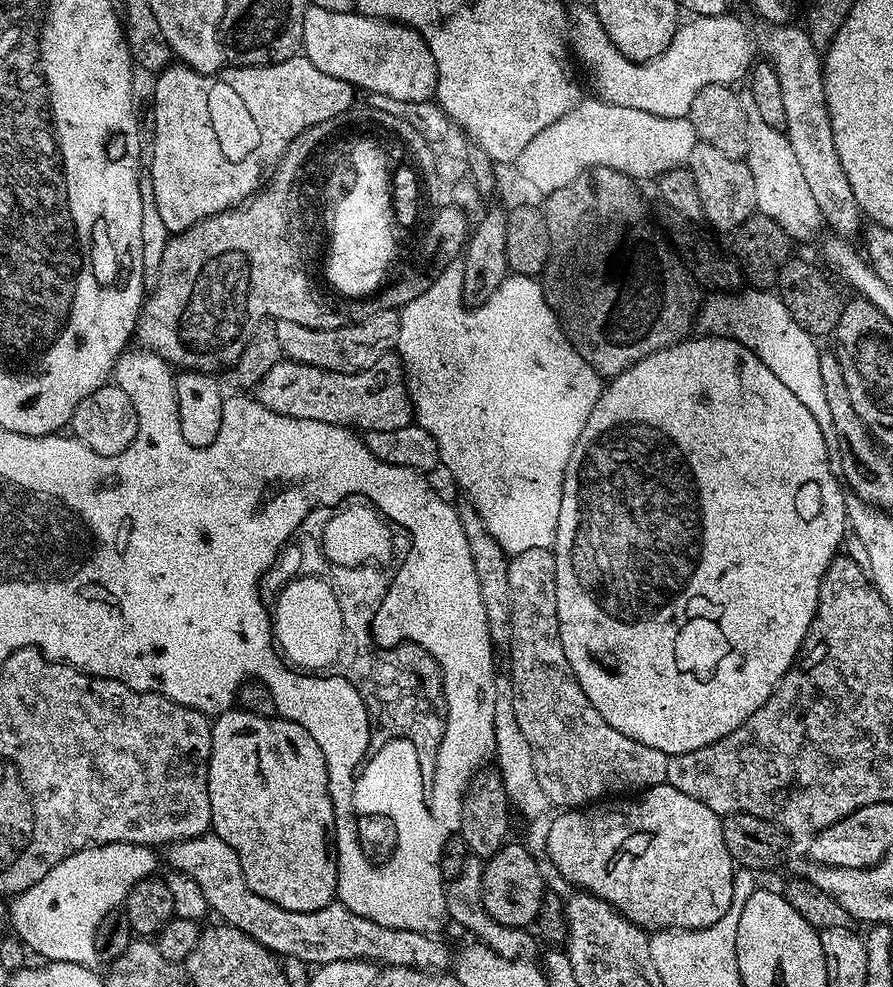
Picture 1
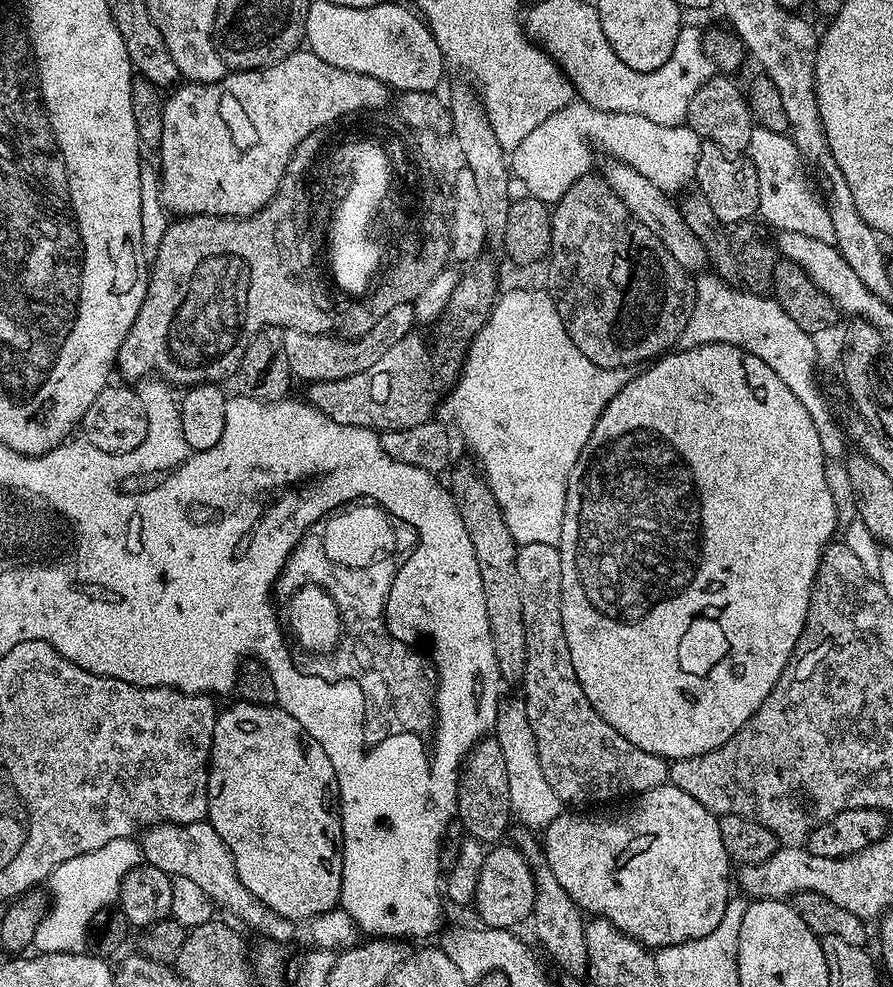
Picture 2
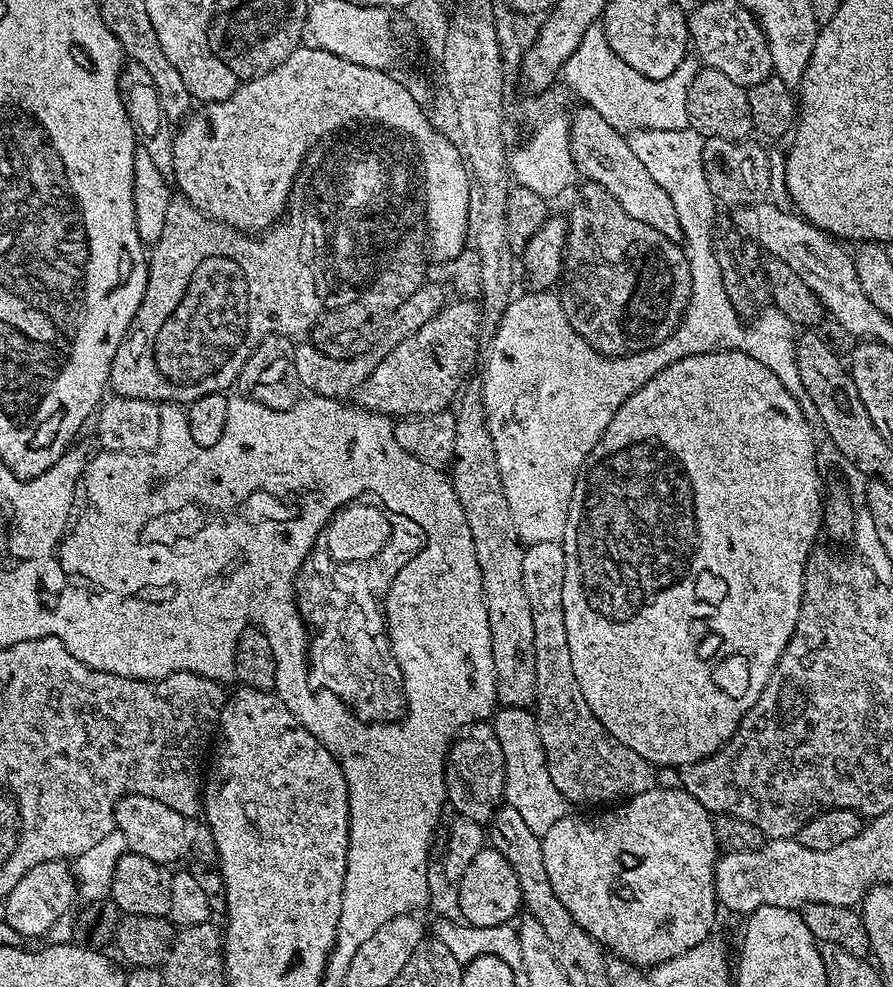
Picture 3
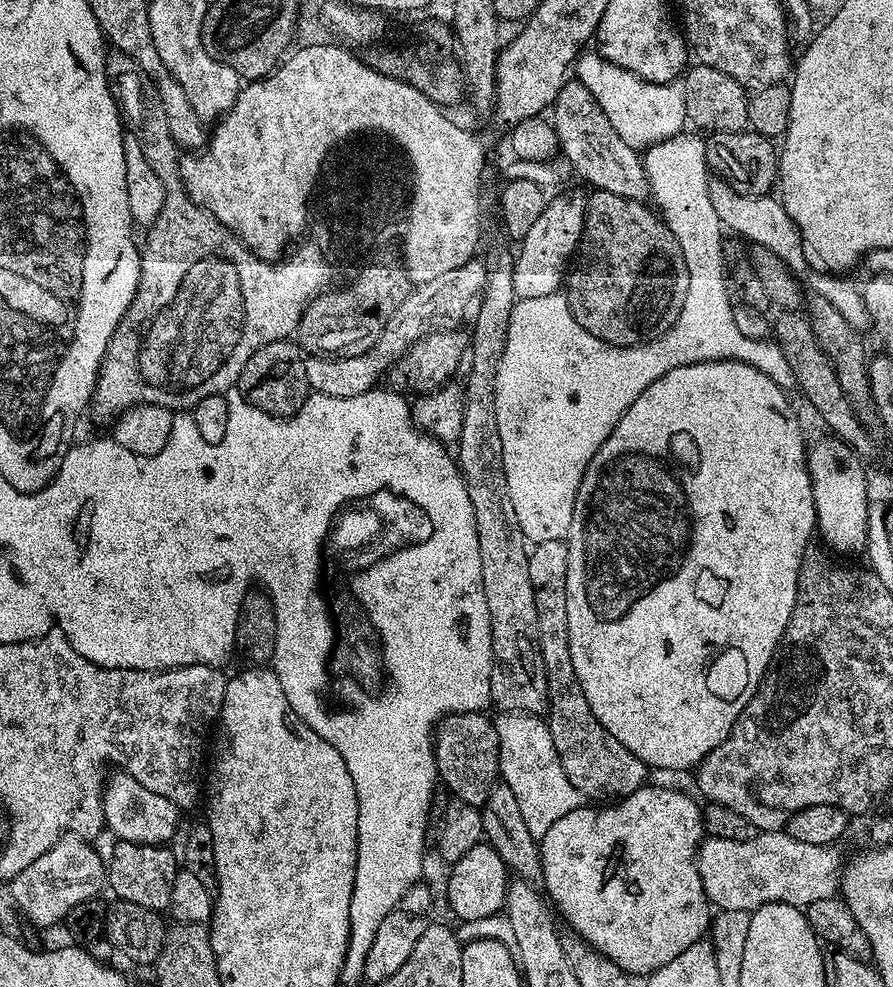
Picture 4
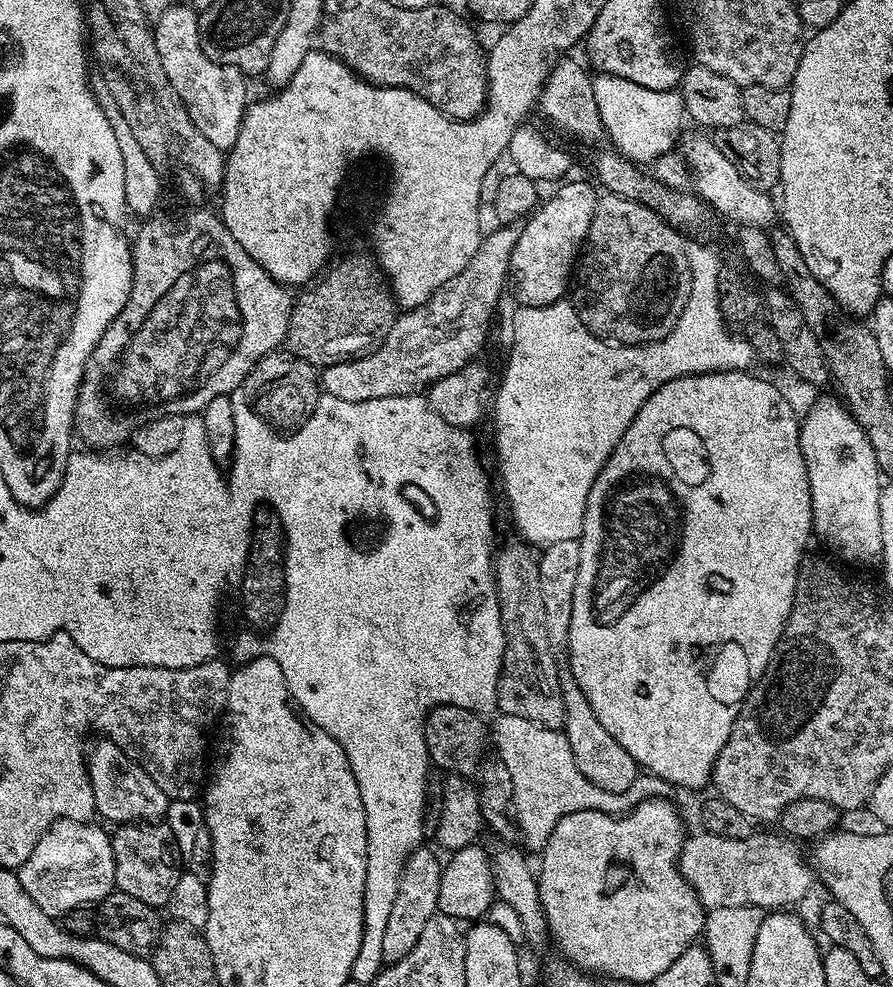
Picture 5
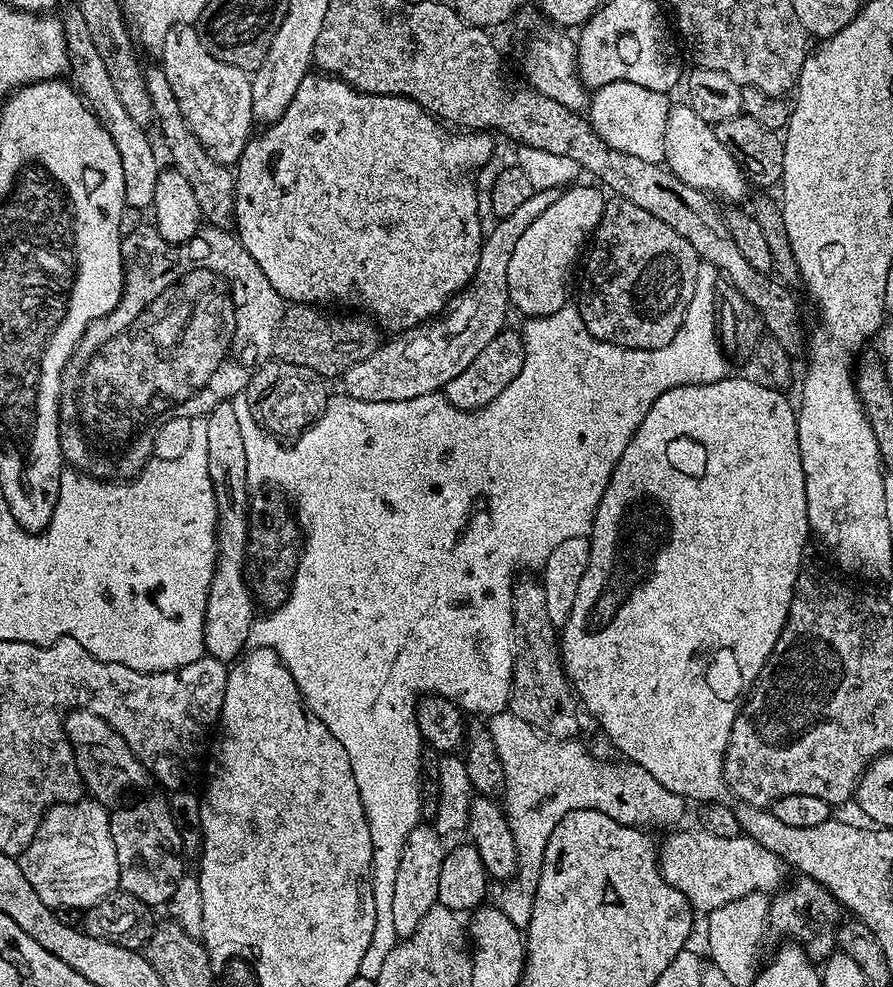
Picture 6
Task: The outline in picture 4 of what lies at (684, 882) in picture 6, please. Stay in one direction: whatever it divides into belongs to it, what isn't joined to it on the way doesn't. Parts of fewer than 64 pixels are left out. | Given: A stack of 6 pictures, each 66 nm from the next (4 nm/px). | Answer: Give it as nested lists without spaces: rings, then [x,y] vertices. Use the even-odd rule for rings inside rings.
[[[787,830],[778,832],[757,831],[752,840],[746,842],[726,842],[726,838],[705,839],[698,853],[700,877],[708,895],[709,904],[717,909],[729,912],[742,910],[751,913],[757,908],[782,902],[792,904],[795,908],[804,910],[808,905],[822,898],[836,896],[842,879],[842,863],[840,864],[839,847],[810,846],[806,842],[798,842],[798,838],[790,838]]]

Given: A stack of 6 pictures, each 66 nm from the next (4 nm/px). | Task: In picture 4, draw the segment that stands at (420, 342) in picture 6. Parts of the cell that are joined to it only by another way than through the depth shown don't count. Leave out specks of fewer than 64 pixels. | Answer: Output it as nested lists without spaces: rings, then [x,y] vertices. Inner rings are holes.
[[[473,258],[467,260],[462,266],[458,266],[458,270],[450,270],[449,273],[434,278],[434,282],[426,282],[425,284],[413,287],[411,291],[409,291],[406,302],[402,302],[402,306],[398,306],[398,310],[394,310],[394,318],[390,318],[386,330],[382,330],[382,334],[374,342],[374,346],[364,348],[355,354],[309,355],[307,359],[304,360],[309,389],[311,389],[312,392],[330,394],[334,398],[354,398],[354,394],[366,394],[367,392],[373,391],[373,389],[379,385],[376,383],[378,383],[383,376],[385,379],[385,377],[391,373],[392,369],[396,367],[397,363],[408,355],[408,351],[414,347],[419,340],[438,332],[455,329],[457,325],[459,325],[456,323],[467,314],[468,307],[470,307],[470,312],[474,301],[483,293],[487,281],[487,263],[485,263],[483,259]]]

